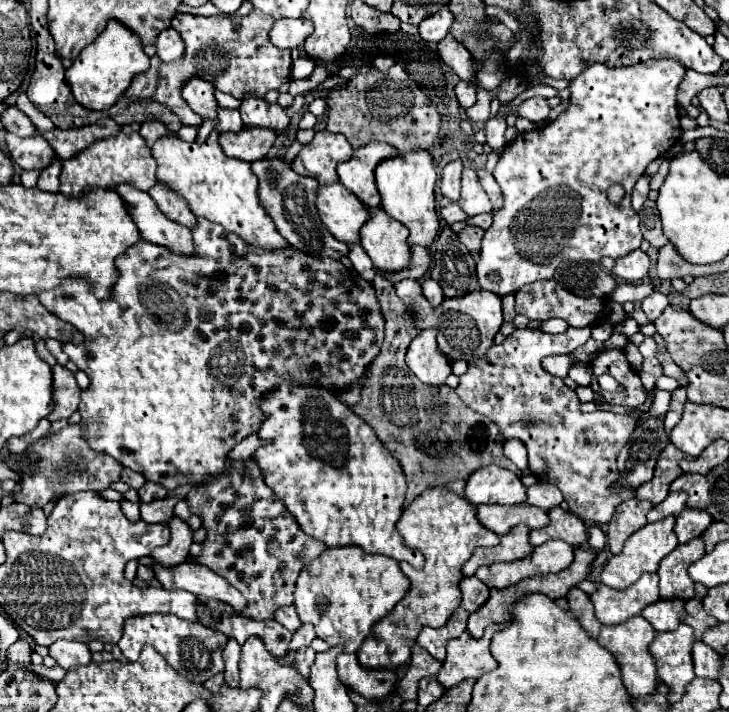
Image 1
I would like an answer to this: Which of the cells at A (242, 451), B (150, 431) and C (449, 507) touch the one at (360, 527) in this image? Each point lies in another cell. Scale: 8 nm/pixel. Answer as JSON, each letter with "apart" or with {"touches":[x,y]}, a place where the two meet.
{"A":{"touches":[260,446]},"B":{"touches":[285,505]},"C":{"touches":[408,546]}}

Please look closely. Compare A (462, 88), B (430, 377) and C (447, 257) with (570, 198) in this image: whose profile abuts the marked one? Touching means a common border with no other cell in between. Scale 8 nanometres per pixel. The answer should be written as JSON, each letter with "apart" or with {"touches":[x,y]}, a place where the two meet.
{"A":"apart","B":"apart","C":{"touches":[475,271]}}

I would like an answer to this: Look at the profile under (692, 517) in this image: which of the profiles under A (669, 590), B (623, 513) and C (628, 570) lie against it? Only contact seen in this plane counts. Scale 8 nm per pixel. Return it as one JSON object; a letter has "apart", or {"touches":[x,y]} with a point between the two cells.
{"A":{"touches":[689,540]},"B":"apart","C":{"touches":[674,532]}}

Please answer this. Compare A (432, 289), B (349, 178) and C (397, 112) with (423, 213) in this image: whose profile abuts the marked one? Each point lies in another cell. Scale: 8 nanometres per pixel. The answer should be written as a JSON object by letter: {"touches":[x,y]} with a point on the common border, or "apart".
{"A":"apart","B":{"touches":[374,175]},"C":{"touches":[413,149]}}

